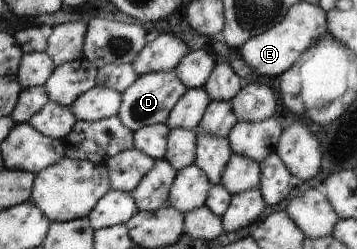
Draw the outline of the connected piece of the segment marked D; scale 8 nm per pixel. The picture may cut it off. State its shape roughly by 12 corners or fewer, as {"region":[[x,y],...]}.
{"region":[[178,72],[138,76],[121,119],[133,131],[166,124],[187,86]]}

